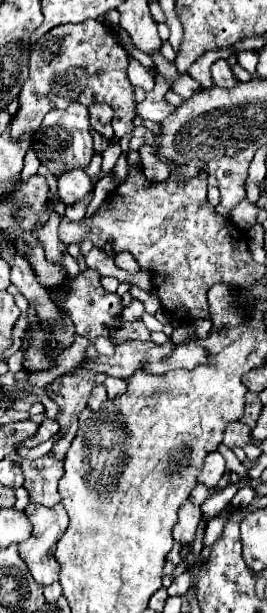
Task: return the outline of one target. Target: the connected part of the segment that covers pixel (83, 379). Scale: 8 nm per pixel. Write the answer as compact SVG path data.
M84 365L72 369L70 373L58 377L50 389L54 393L58 393L54 397L56 405L60 407L60 415L58 415L58 423L60 423L60 431L64 433L64 437L54 445L54 453L56 459L64 459L68 445L72 445L76 431L78 431L78 413L88 405L88 397L92 395L94 389L94 377L96 373L92 373L90 369L84 369Z

